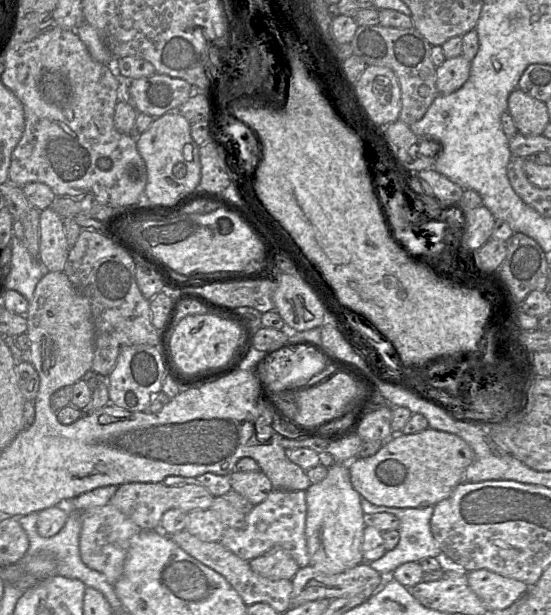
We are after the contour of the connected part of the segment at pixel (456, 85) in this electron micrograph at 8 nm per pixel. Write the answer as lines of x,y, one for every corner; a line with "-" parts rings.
462,55
445,59
436,68
436,87
439,94
448,95
463,86
470,75
471,62

